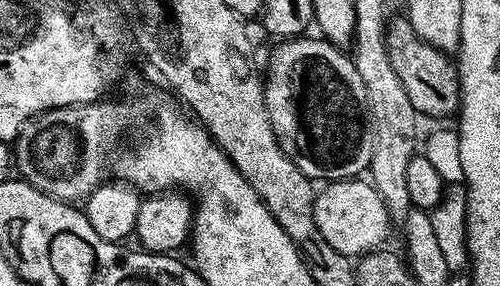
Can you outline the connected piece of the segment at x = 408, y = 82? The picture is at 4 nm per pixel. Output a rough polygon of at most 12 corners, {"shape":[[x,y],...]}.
{"shape":[[393,17],[385,48],[418,116],[461,105],[459,67]]}

